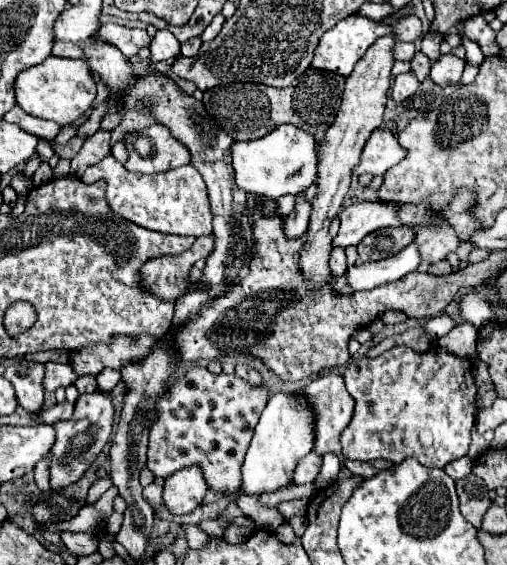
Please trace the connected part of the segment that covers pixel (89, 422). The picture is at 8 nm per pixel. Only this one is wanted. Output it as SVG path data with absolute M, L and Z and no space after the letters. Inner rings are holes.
M96 390L92 394L80 394L74 406L74 416L70 420L60 420L52 424L56 430L56 442L52 446L54 456L50 464L50 486L52 488L60 490L72 484L88 470L88 466L102 452L104 444L110 438L112 420L114 420L114 404L112 404L110 392Z

